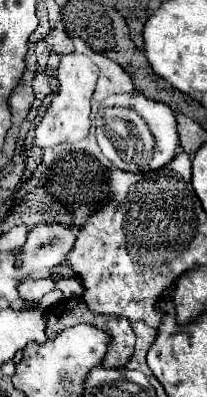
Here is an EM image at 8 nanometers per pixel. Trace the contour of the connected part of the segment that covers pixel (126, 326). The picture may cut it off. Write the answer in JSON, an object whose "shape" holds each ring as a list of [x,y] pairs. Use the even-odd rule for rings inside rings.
{"shape":[[[69,299],[55,307],[55,311],[53,311],[55,333],[59,333],[61,329],[67,327],[67,321],[61,321],[61,319],[83,319],[83,323],[103,329],[109,335],[109,347],[107,347],[107,355],[103,357],[103,367],[121,369],[131,359],[133,347],[135,347],[135,333],[127,319],[119,319],[119,317],[111,317],[111,315],[93,315],[81,299],[77,299],[77,303],[75,303],[75,299]]]}

